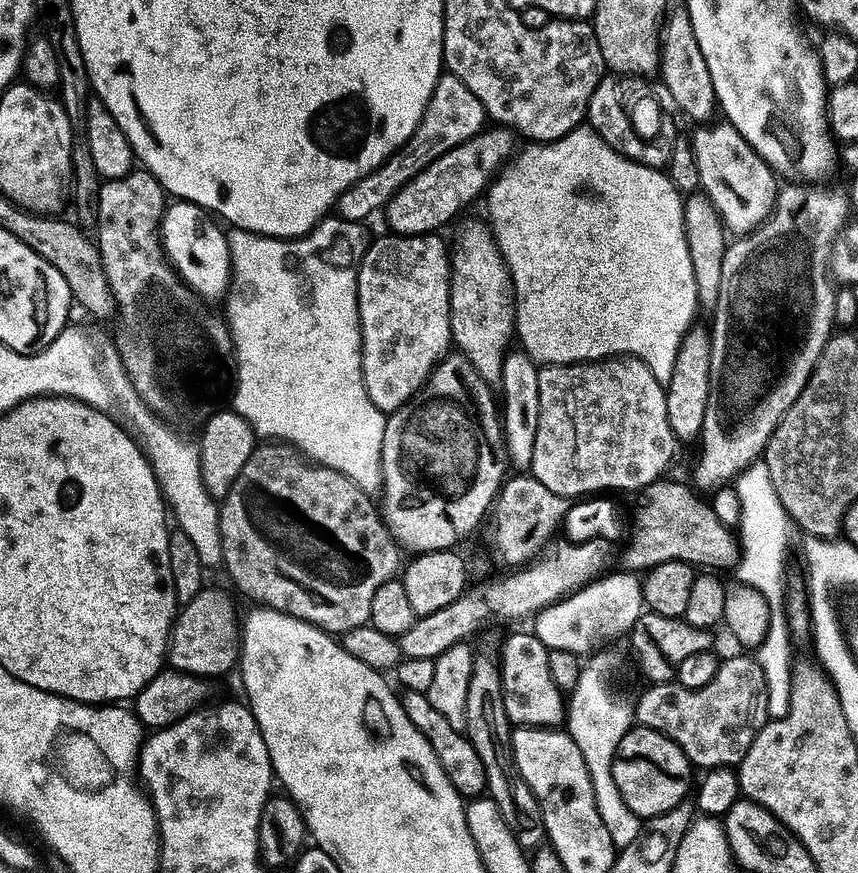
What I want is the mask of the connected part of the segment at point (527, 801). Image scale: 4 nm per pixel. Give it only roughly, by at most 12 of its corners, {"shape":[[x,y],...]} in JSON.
{"shape":[[477,655],[466,735],[487,795],[526,850],[545,843],[535,794],[500,740],[510,736],[500,665]]}

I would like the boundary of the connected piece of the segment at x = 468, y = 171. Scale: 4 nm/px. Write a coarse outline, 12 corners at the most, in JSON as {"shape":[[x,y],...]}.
{"shape":[[496,126],[389,201],[393,235],[437,233],[488,190],[518,141]]}

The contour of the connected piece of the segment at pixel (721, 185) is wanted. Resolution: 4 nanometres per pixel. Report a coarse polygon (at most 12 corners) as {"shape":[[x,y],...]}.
{"shape":[[732,124],[690,136],[700,187],[725,229],[749,236],[778,176]]}

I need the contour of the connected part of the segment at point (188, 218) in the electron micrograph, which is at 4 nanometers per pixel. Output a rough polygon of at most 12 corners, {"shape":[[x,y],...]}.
{"shape":[[176,202],[158,229],[168,263],[201,301],[232,282],[225,229]]}

